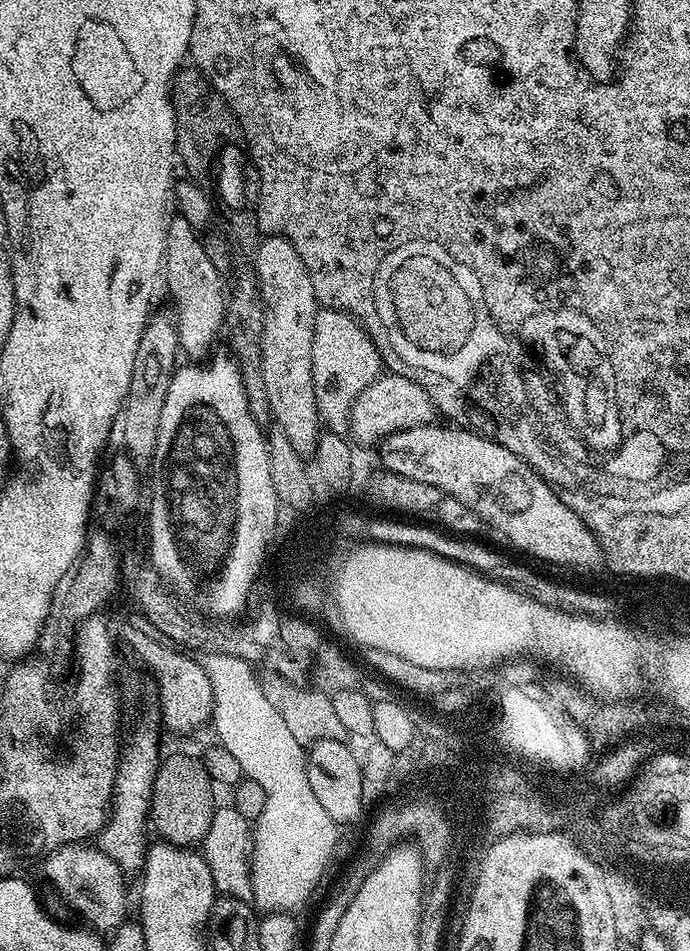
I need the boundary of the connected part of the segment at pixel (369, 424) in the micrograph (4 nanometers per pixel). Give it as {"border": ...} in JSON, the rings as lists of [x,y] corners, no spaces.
{"border":[[[384,374],[361,394],[356,405],[353,406],[350,436],[357,445],[376,446],[381,443],[382,438],[390,437],[407,428],[416,428],[420,424],[435,421],[436,416],[438,416],[437,406],[421,384],[415,384],[405,376]]]}

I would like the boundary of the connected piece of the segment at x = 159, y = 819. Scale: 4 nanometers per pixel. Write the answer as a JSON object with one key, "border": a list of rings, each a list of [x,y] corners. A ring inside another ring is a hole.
{"border":[[[182,752],[168,753],[161,759],[152,787],[149,819],[163,841],[180,847],[195,847],[203,843],[216,809],[213,781],[198,757]]]}

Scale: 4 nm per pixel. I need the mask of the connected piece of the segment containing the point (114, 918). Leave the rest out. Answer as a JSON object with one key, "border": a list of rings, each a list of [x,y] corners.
{"border":[[[82,842],[60,845],[41,864],[45,876],[54,882],[55,888],[69,904],[93,924],[89,925],[97,933],[111,934],[129,919],[125,873],[121,872],[114,858],[107,856],[99,846]]]}

